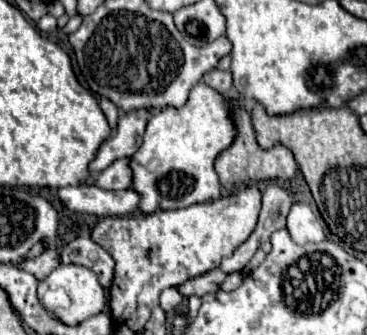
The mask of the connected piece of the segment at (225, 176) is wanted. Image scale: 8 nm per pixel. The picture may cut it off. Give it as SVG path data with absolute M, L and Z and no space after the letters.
M230 96L228 104L230 104L230 118L236 126L236 138L234 138L234 144L230 144L230 148L222 150L214 162L214 170L220 178L220 184L226 190L234 190L236 186L248 184L250 180L252 182L258 182L258 180L282 180L282 182L286 182L286 180L292 180L296 176L296 170L298 170L294 154L282 144L276 144L270 150L262 150L254 138L250 112L246 110L244 100L240 96Z

